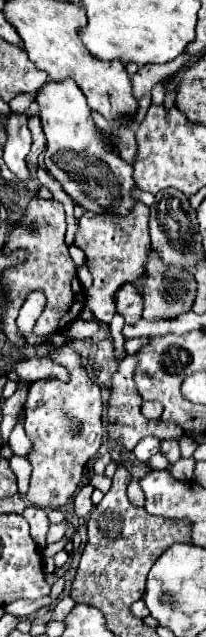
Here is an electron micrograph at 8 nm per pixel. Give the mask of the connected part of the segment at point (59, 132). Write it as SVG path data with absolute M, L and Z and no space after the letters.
M48 82L40 90L36 104L40 108L42 130L48 142L44 166L60 182L62 190L72 198L74 204L82 206L88 212L110 212L116 216L128 216L138 202L132 196L132 190L136 188L132 166L124 162L116 152L106 148L100 130L92 120L90 106L84 94L78 90L76 82Z

